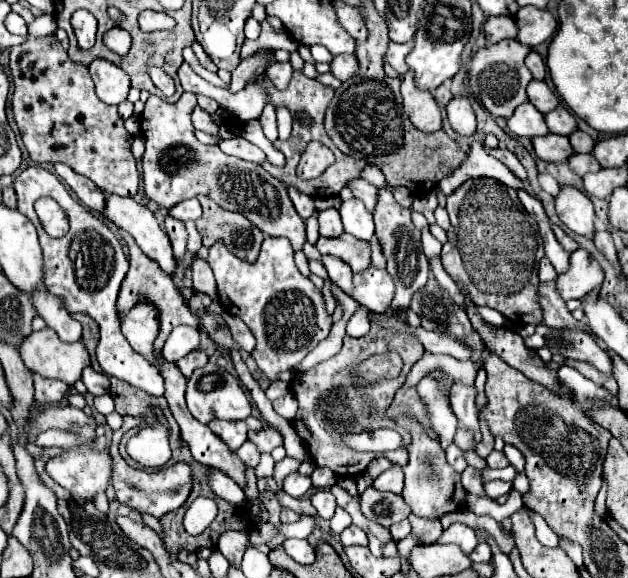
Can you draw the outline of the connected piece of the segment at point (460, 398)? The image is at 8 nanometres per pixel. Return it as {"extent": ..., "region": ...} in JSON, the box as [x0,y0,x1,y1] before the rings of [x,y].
{"extent":[450,383,482,443],"region":[[[462,383],[452,385],[450,401],[452,401],[454,413],[456,413],[462,427],[472,429],[476,433],[476,443],[478,443],[482,439],[482,435],[480,435],[480,427],[478,427],[478,411],[476,411],[474,399],[476,399],[476,389],[474,387],[466,387]]]}

